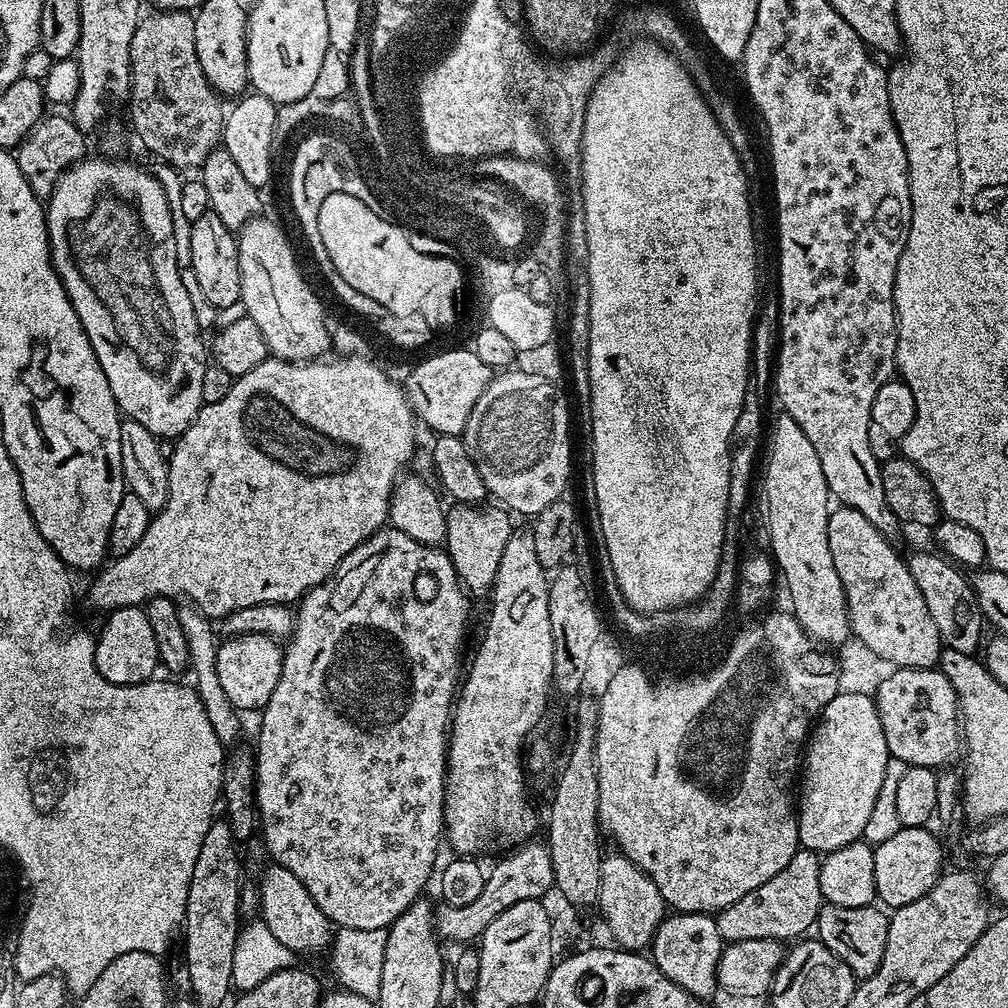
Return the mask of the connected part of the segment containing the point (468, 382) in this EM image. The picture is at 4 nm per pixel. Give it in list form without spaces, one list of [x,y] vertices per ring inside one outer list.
[[[471,347],[452,348],[449,352],[440,352],[437,356],[428,356],[421,364],[416,364],[412,368],[412,373],[408,376],[408,381],[403,381],[402,387],[408,398],[408,405],[412,408],[412,413],[421,425],[433,428],[433,433],[441,436],[460,436],[464,431],[470,412],[479,396],[487,388],[487,384],[494,377],[493,369],[488,368],[478,354],[472,352]]]

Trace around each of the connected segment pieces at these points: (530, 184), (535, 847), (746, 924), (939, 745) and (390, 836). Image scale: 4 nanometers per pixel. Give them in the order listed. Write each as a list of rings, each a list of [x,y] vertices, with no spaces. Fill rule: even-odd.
[[[501,154],[485,156],[475,163],[484,176],[492,176],[512,191],[516,192],[524,201],[534,206],[540,214],[538,234],[534,240],[531,255],[537,260],[541,272],[546,278],[558,280],[565,275],[567,261],[567,217],[566,198],[555,172],[544,162],[520,158],[517,154]]]
[[[525,842],[512,852],[509,856],[504,856],[496,865],[492,872],[487,873],[484,881],[482,894],[474,898],[466,906],[450,906],[441,903],[434,912],[434,927],[441,937],[453,936],[456,940],[475,941],[502,914],[502,910],[510,910],[514,902],[526,902],[527,900],[540,900],[549,891],[553,891],[556,882],[556,867],[552,865],[552,851],[548,849],[547,843]]]
[[[797,850],[794,858],[790,858],[790,862],[786,862],[770,882],[762,882],[762,886],[750,890],[750,894],[742,894],[738,902],[720,909],[716,916],[720,937],[726,942],[750,938],[788,942],[803,937],[807,933],[804,931],[811,929],[820,917],[820,861],[821,857],[815,852]]]
[[[896,668],[889,672],[892,673],[880,680],[874,695],[889,757],[901,759],[913,768],[947,769],[951,760],[962,752],[960,702],[956,699],[954,686],[950,686],[950,678],[936,668]]]
[[[385,526],[350,550],[335,572],[307,592],[295,609],[294,629],[290,637],[292,645],[283,649],[282,674],[278,678],[278,686],[274,686],[274,694],[270,694],[270,702],[259,713],[260,737],[254,741],[258,828],[269,857],[277,865],[290,870],[306,886],[322,914],[328,916],[333,925],[358,930],[389,929],[413,902],[421,899],[423,892],[420,891],[427,886],[431,876],[433,879],[437,867],[436,851],[445,835],[448,737],[450,717],[458,696],[458,681],[462,676],[460,651],[464,648],[464,635],[468,632],[468,600],[469,593],[456,579],[452,559],[443,547],[414,542],[410,534]]]

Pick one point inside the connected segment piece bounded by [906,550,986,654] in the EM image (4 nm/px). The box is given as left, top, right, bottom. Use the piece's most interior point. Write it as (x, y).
(950, 600)

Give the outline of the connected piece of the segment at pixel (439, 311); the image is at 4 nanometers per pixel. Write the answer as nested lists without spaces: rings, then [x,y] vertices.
[[[330,194],[329,202],[321,213],[318,230],[322,233],[322,243],[326,246],[335,275],[350,282],[350,286],[358,291],[368,292],[370,298],[382,301],[385,313],[421,316],[433,326],[451,322],[454,314],[451,295],[457,288],[456,268],[452,268],[449,263],[444,266],[442,260],[428,259],[420,256],[419,252],[412,252],[407,242],[402,242],[402,237],[394,234],[392,225],[381,224],[369,208],[363,208],[357,203],[357,198],[350,198],[350,194]]]

